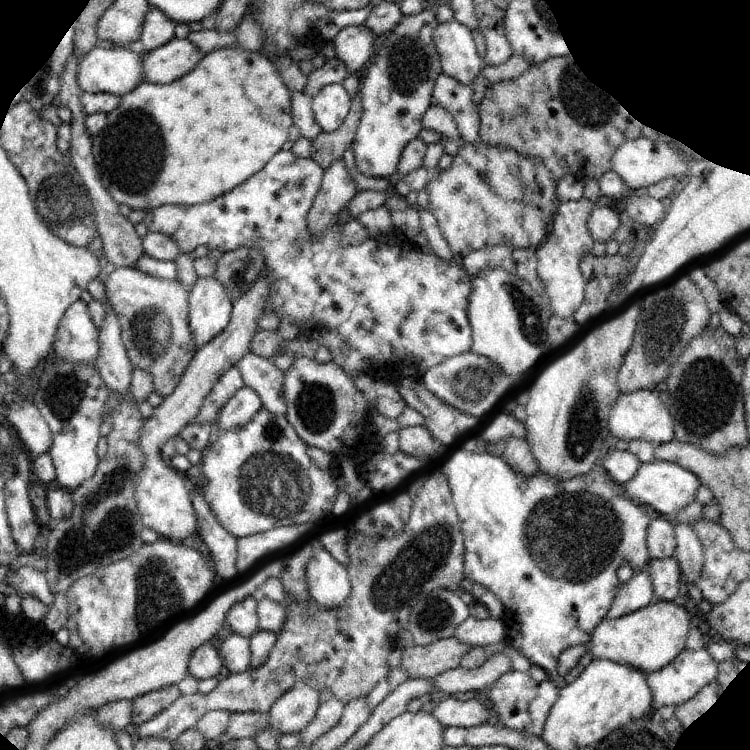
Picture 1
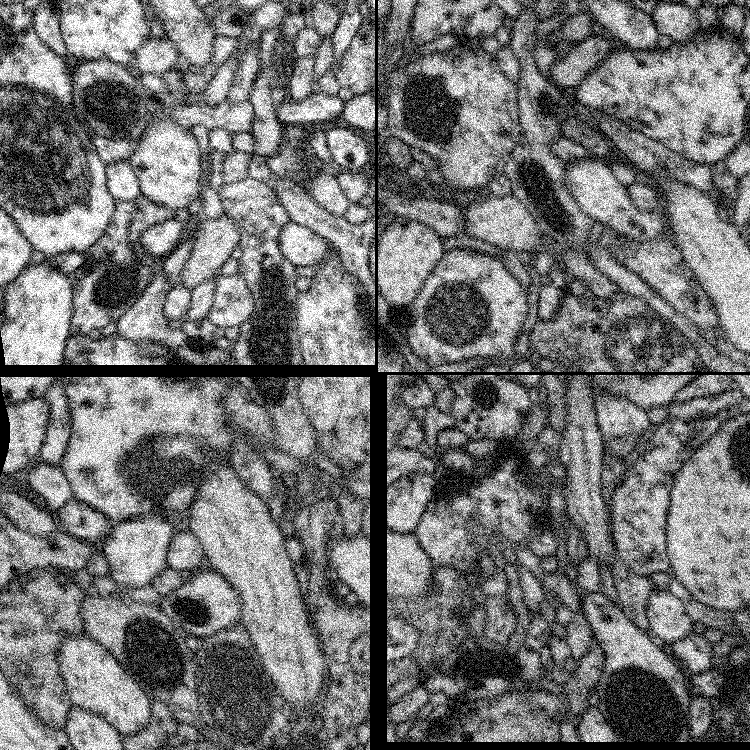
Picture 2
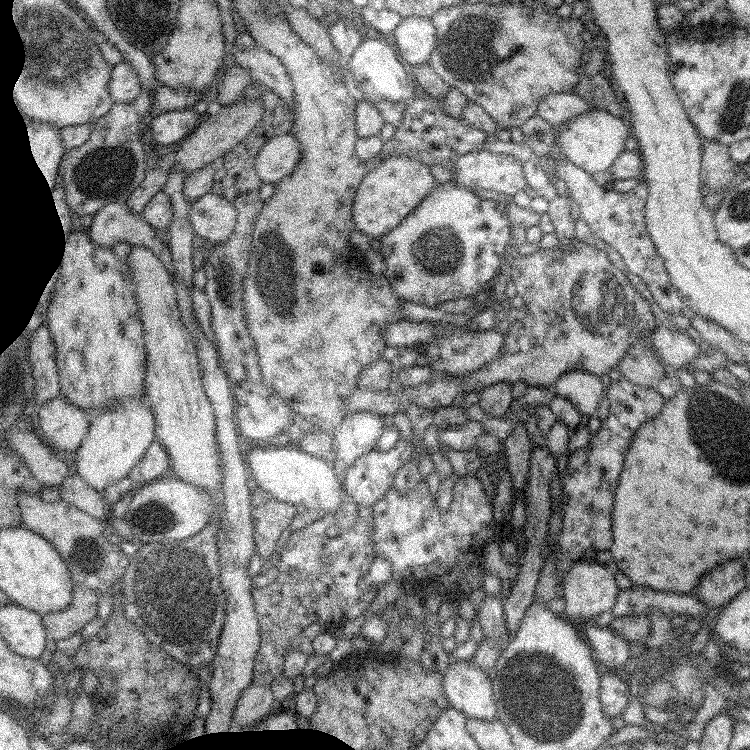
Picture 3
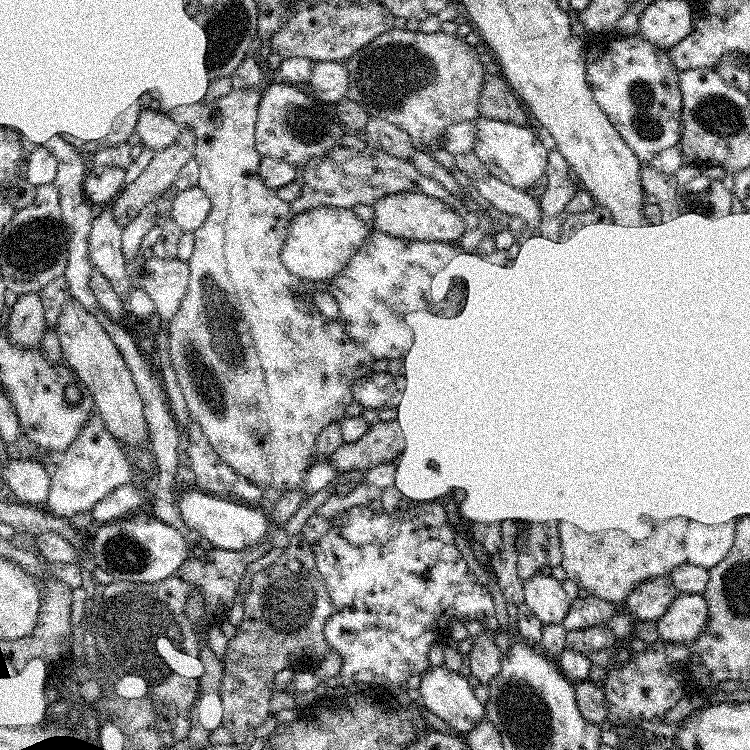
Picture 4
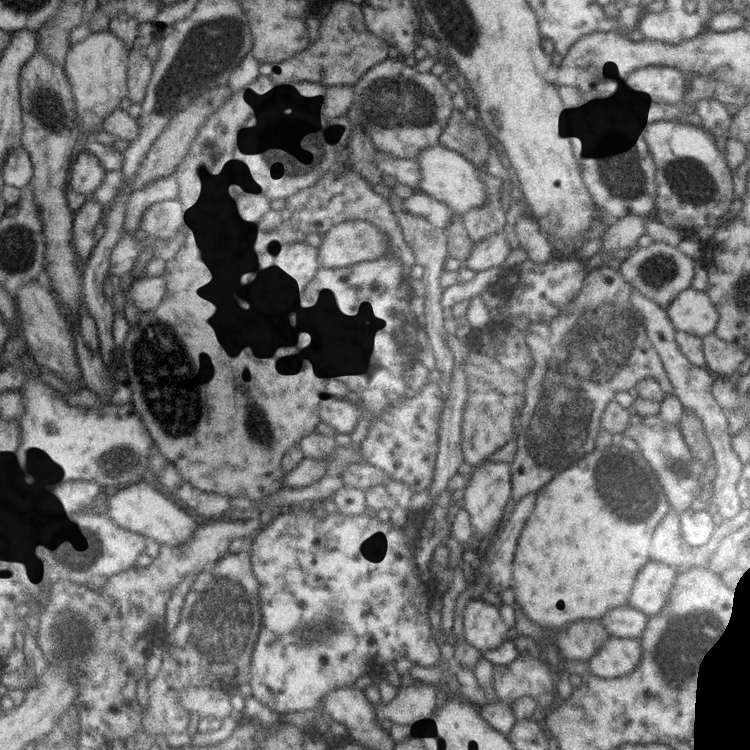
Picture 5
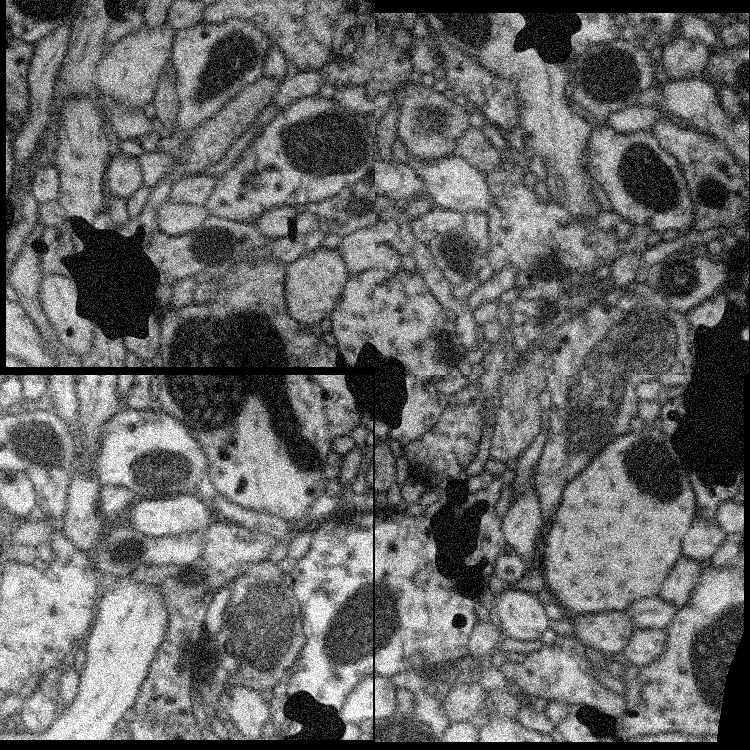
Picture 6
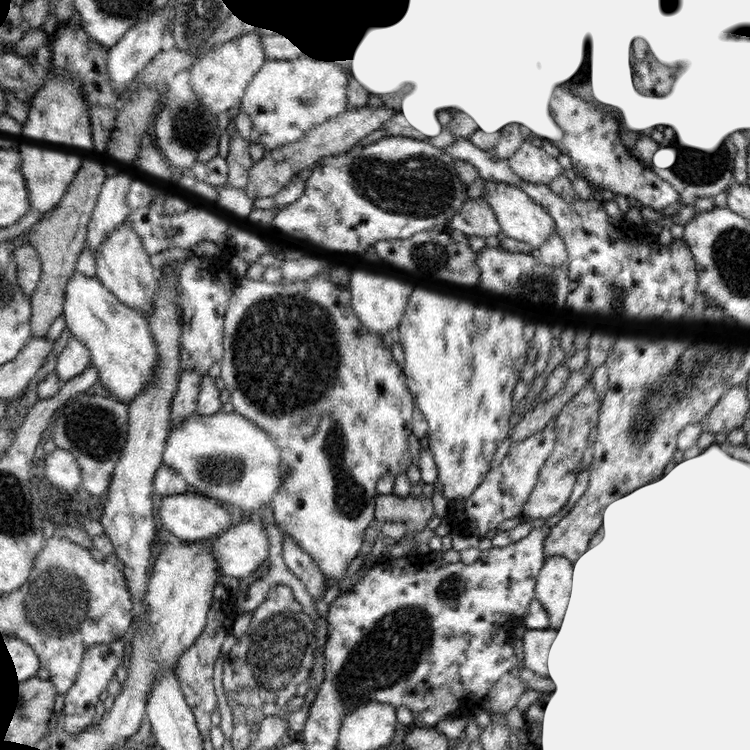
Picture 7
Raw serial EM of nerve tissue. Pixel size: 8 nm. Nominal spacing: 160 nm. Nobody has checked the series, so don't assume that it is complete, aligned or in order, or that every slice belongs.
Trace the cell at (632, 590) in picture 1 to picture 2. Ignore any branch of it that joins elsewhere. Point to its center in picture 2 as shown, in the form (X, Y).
(59, 436)

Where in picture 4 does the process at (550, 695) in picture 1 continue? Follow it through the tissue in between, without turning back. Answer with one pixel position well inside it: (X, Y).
(34, 247)

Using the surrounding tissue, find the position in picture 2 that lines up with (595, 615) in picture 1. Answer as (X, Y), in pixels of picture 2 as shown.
(79, 420)

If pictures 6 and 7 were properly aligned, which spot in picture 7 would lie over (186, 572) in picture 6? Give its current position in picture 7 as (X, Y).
(221, 581)

